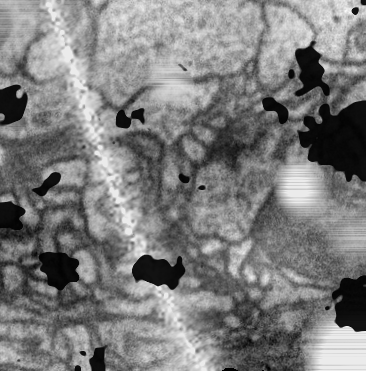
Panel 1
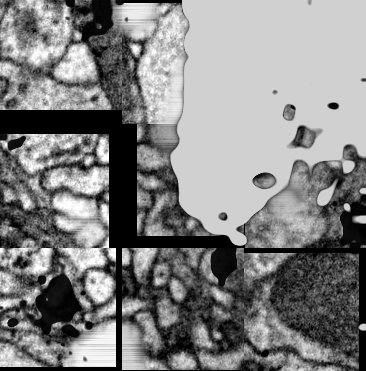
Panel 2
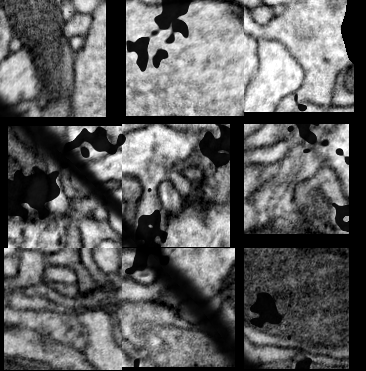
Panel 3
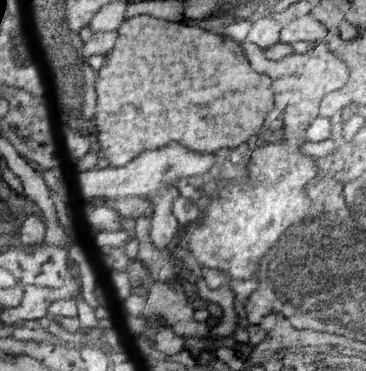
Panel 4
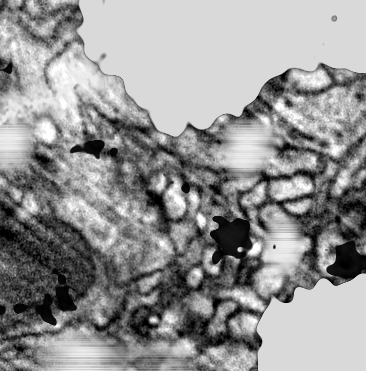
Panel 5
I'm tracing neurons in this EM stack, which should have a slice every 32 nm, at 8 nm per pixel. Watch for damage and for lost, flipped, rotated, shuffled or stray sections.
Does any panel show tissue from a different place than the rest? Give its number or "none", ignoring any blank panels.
none

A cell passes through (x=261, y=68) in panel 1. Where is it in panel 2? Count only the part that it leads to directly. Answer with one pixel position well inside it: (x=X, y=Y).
(x=272, y=219)

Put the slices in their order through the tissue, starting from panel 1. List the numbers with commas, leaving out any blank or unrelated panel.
1, 3, 4, 5, 2

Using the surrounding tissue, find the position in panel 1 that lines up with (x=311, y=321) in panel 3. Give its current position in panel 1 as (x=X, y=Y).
(x=345, y=263)

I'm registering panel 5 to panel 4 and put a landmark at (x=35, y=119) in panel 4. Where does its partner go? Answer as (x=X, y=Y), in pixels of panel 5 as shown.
(x=344, y=108)

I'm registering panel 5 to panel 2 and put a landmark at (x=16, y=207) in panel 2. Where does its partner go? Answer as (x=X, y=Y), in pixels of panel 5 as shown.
(x=348, y=193)

